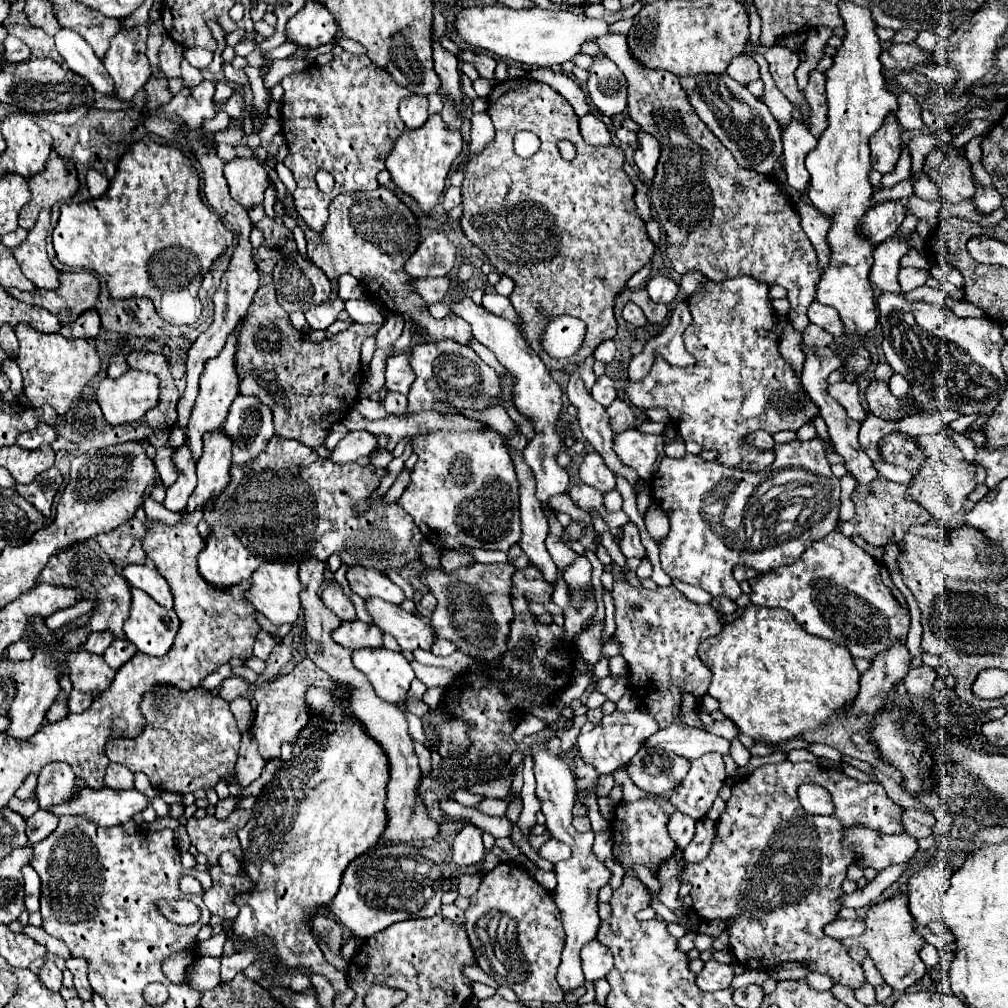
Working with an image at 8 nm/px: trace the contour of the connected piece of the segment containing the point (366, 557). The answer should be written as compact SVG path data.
M274 435L268 449L260 453L260 457L248 469L232 467L230 475L230 485L224 489L222 497L216 499L216 505L212 509L204 509L204 521L210 525L212 533L206 539L206 547L198 555L200 577L216 589L230 589L232 585L250 579L258 565L268 561L298 563L304 561L304 557L326 561L332 553L338 553L344 555L344 563L350 567L360 565L374 567L378 571L386 571L390 567L400 571L412 561L420 559L418 545L422 541L422 533L398 503L386 503L382 497L372 501L368 511L356 513L358 501L364 501L380 487L380 481L388 475L386 469L362 467L356 461L344 465L332 463L296 439Z

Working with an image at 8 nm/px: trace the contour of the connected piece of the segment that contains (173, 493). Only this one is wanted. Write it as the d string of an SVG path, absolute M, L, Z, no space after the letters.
M184 445L178 447L174 455L174 463L180 471L180 477L172 487L168 487L166 499L162 505L174 513L182 513L186 509L188 497L194 493L194 487L196 487L196 463L192 463L190 453L188 449L184 449Z

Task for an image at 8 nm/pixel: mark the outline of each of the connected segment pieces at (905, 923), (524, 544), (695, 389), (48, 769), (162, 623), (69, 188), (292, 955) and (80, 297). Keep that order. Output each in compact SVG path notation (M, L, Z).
M896 895L884 903L870 907L866 913L866 931L856 939L842 939L840 943L846 947L864 947L868 955L874 959L874 965L880 971L886 985L890 985L894 991L908 989L926 973L926 965L918 957L918 951L924 945L924 937L914 931L914 917L908 909L906 895Z
M510 451L512 461L514 461L514 469L516 469L516 477L518 477L518 487L520 487L520 519L522 519L522 539L518 541L518 545L522 547L522 551L528 555L528 559L532 561L532 565L536 565L544 577L548 577L552 583L556 581L556 565L544 545L546 535L548 535L548 521L542 513L542 503L536 499L534 491L536 491L536 479L532 469L526 465L526 461L522 459L522 453L514 453Z
M732 277L724 281L706 279L704 285L688 297L688 309L692 313L692 323L684 331L686 351L696 359L692 367L672 367L662 355L656 355L652 369L640 381L624 381L622 391L628 399L640 407L662 407L670 413L670 419L680 425L678 433L684 441L692 439L700 443L704 449L716 449L720 453L718 461L722 465L736 465L748 471L760 471L774 461L772 451L762 451L750 443L746 443L746 435L758 429L768 433L776 433L782 429L796 431L804 423L814 419L814 413L820 413L816 403L804 391L800 377L792 369L792 365L780 355L778 349L778 333L774 309L768 299L768 285L756 281L754 277Z
M52 763L44 767L44 773L40 773L36 785L36 799L40 809L68 803L76 797L76 793L76 775L72 773L72 769L68 769L68 765Z
M132 589L130 617L124 623L124 633L138 651L146 655L166 655L178 633L180 619L152 601L144 591Z
M54 157L46 163L46 169L28 179L32 201L22 207L18 225L30 231L42 209L52 209L54 203L70 199L78 191L78 177L72 159Z
M348 717L348 721L332 721L332 725L328 731L324 731L326 723L320 719L312 721L312 725L304 729L298 743L294 745L292 761L284 763L284 767L276 771L274 779L262 789L252 809L250 821L238 833L240 847L244 851L240 863L244 873L252 879L254 887L234 897L240 913L232 921L230 931L236 941L254 941L258 937L272 939L276 945L274 955L278 959L278 965L274 967L276 973L286 969L292 971L302 965L312 973L320 973L324 977L328 975L334 989L342 993L348 987L346 977L324 959L310 933L310 921L322 907L330 905L338 893L342 873L350 861L374 847L380 839L380 833L384 831L388 759L384 759L384 753L376 741L372 741L364 733L362 725L352 717Z
M88 271L80 273L60 273L60 289L36 289L34 293L24 293L20 289L8 289L12 297L28 305L38 305L48 309L60 319L62 325L76 321L84 311L94 309L100 295L100 281Z

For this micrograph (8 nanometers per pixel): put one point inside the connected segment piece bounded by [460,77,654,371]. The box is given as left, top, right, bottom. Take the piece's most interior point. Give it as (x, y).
(568, 234)

